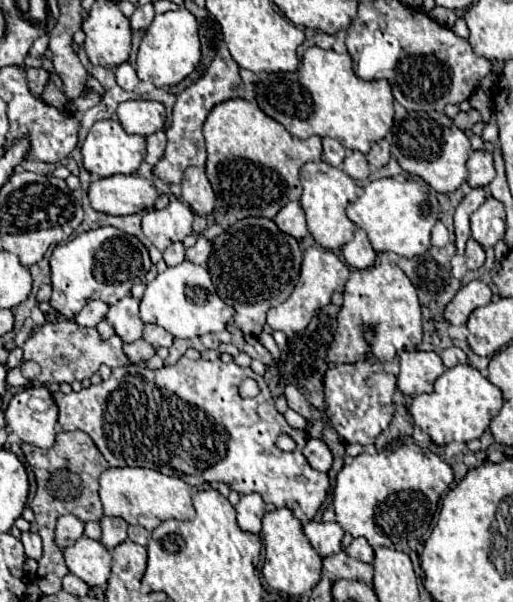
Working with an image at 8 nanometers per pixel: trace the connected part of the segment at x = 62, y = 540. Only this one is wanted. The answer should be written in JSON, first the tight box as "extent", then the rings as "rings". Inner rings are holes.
{"extent":[55,513,83,549],"rings":[[[67,513],[57,521],[57,529],[55,529],[55,541],[61,549],[73,545],[81,535],[83,535],[83,521],[77,519],[75,515]]]}

